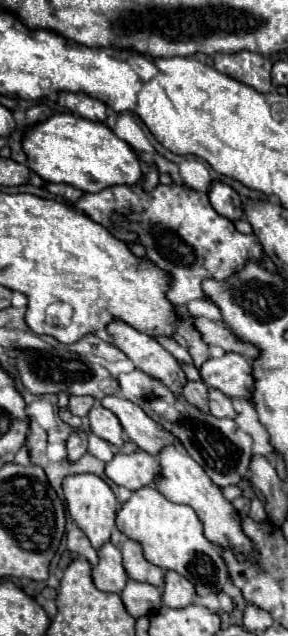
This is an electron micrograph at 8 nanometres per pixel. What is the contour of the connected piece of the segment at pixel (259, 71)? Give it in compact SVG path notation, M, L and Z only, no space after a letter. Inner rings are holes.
M236 52L236 54L216 54L214 68L238 82L248 84L256 92L270 92L270 70L272 62L268 60L268 74L266 74L266 58L252 52Z

